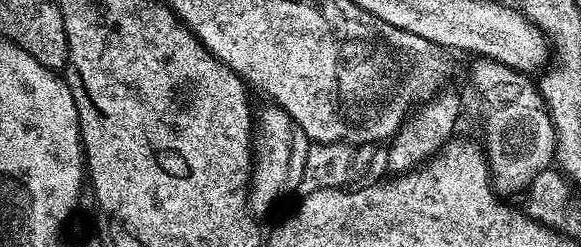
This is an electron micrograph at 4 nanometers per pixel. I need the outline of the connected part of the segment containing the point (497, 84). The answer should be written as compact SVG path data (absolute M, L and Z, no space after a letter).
M478 58L474 61L474 69L470 76L474 79L474 88L482 99L482 116L486 119L486 167L490 169L490 183L495 192L522 192L549 164L553 165L558 150L558 131L554 128L554 119L542 97L539 85L534 84L525 72L517 72L515 68L501 64L496 60Z

